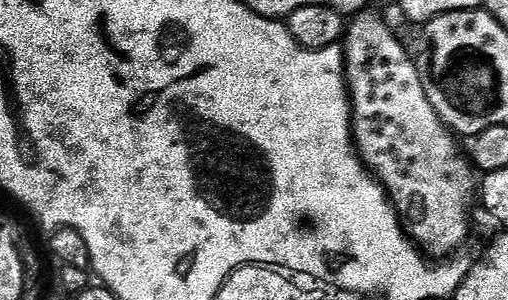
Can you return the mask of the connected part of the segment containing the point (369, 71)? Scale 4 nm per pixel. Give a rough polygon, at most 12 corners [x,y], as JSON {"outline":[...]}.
{"outline":[[344,35],[352,140],[429,259],[468,238],[478,178],[419,65]]}

